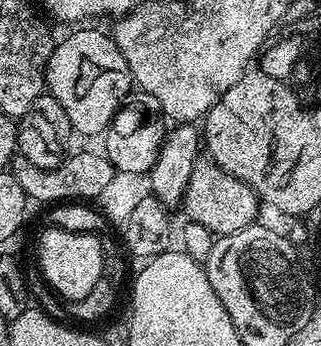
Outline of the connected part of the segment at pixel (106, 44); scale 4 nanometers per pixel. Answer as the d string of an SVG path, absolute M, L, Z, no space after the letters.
M75 28L68 38L59 38L47 61L46 93L52 94L65 113L76 135L102 135L119 111L123 99L133 90L133 79L121 48L117 48L110 33Z

